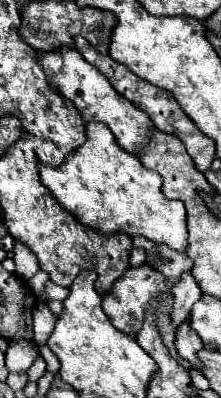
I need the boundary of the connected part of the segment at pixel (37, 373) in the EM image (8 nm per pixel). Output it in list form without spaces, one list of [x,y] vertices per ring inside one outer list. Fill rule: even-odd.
[[[38,356],[32,367],[28,370],[27,375],[29,381],[37,382],[46,370],[46,363],[41,356]]]

